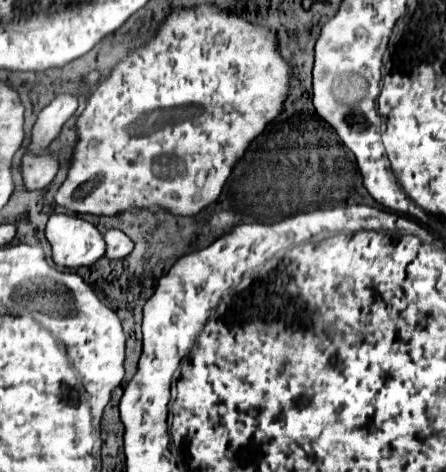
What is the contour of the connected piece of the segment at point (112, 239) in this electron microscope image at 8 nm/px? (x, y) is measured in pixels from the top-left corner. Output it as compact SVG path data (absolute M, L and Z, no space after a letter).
M107 230L103 240L107 244L107 258L125 258L133 250L133 242L121 230Z

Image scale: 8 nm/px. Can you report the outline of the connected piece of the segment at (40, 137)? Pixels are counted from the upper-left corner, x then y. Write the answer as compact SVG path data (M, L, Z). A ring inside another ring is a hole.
M59 94L49 106L45 106L33 126L33 140L29 150L31 152L43 152L55 136L59 136L63 124L75 114L79 102L75 94Z

